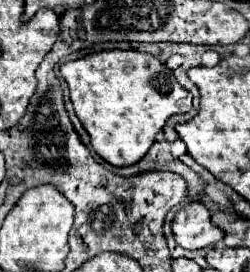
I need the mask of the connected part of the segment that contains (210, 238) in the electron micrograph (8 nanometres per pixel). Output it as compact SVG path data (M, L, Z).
M190 201L182 209L178 209L172 221L176 243L184 249L202 249L218 243L224 233L210 221L210 215L212 213L198 201Z

